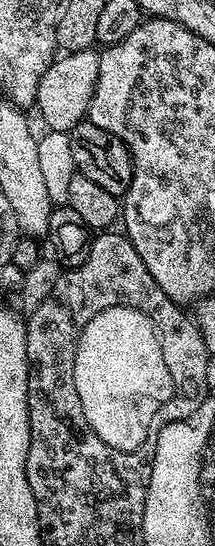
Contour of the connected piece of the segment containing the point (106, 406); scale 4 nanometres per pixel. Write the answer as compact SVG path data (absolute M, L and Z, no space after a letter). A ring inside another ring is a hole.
M130 307L108 308L95 315L80 333L75 353L75 389L92 430L113 450L142 450L145 413L153 409L153 377L165 377L157 341L149 322Z

